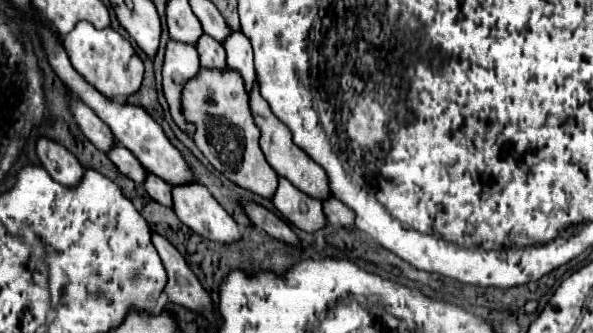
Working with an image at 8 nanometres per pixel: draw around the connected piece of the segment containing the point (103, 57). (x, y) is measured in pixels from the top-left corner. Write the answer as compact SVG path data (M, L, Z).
M78 22L76 28L64 38L64 50L66 50L74 70L80 76L84 76L84 80L88 84L92 84L106 98L124 100L140 90L144 64L136 56L130 42L124 40L116 30L112 30L112 28L96 30L90 22Z

